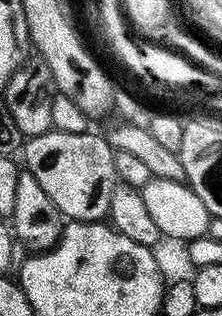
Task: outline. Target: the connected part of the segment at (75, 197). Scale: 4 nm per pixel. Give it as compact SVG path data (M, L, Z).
M47 130L42 132L42 136L27 139L22 146L23 154L23 169L30 176L34 176L34 180L38 180L38 185L46 191L46 196L50 196L50 200L54 200L54 208L58 208L65 219L74 222L103 222L107 219L110 196L114 196L114 188L118 185L118 179L114 168L116 151L112 149L103 133L83 134L82 132Z

